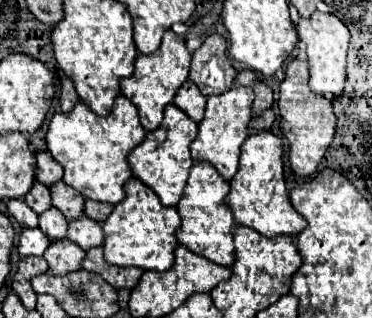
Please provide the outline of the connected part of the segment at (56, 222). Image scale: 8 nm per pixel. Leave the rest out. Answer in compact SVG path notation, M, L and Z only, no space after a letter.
M50 208L46 212L42 212L40 216L40 230L50 238L50 240L58 240L66 236L66 218L58 208Z

